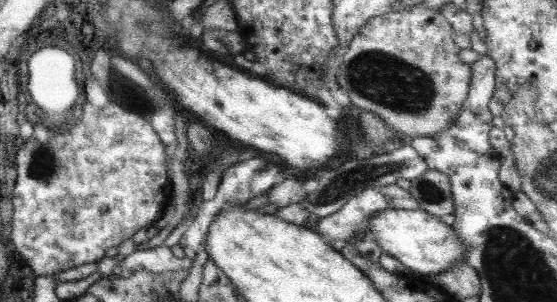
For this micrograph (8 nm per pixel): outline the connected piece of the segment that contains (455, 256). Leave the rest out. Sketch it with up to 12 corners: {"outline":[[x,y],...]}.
{"outline":[[385,208],[367,235],[413,273],[464,262],[451,226],[424,210]]}

